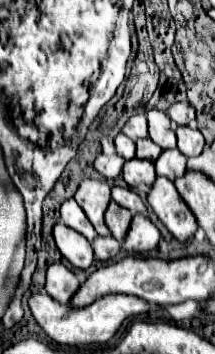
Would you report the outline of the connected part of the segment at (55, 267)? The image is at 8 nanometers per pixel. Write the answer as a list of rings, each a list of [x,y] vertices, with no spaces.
[[[53,263],[47,267],[47,293],[59,303],[71,303],[71,297],[79,289],[77,275],[63,263]]]

